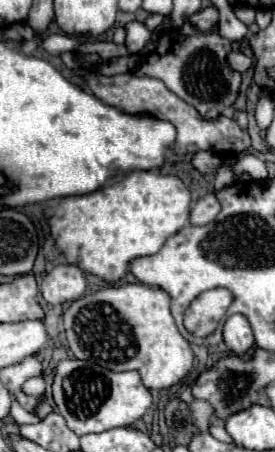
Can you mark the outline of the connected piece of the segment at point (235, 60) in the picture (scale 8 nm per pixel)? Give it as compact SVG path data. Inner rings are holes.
M232 51L232 53L228 55L228 61L230 61L230 67L232 67L234 71L238 71L238 73L248 71L248 69L252 67L252 63L254 63L250 57L246 57L244 53L236 53L236 51Z

